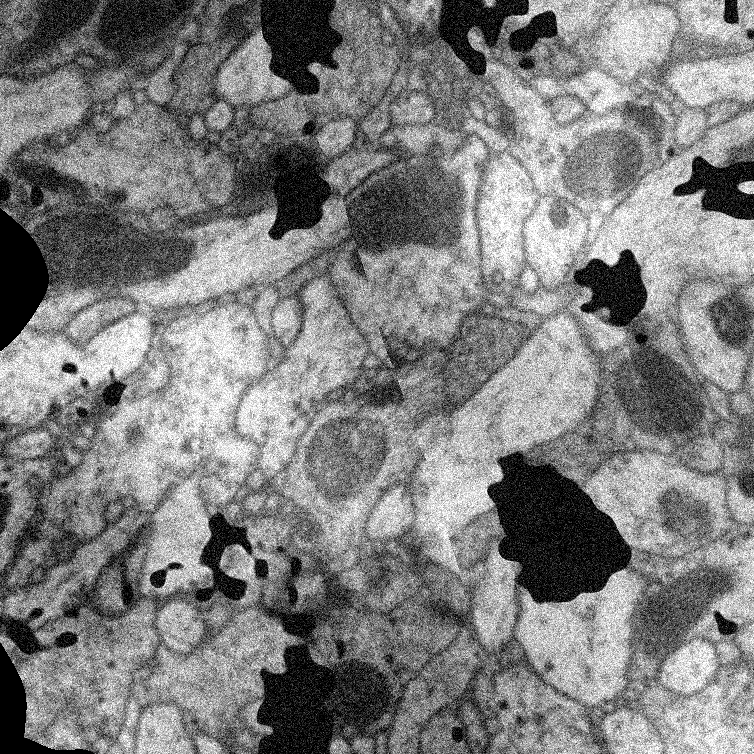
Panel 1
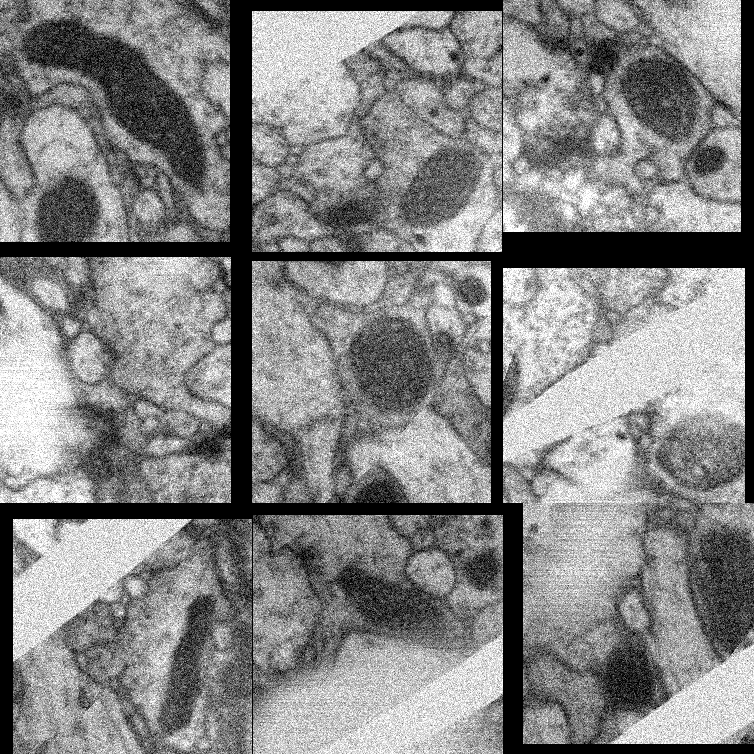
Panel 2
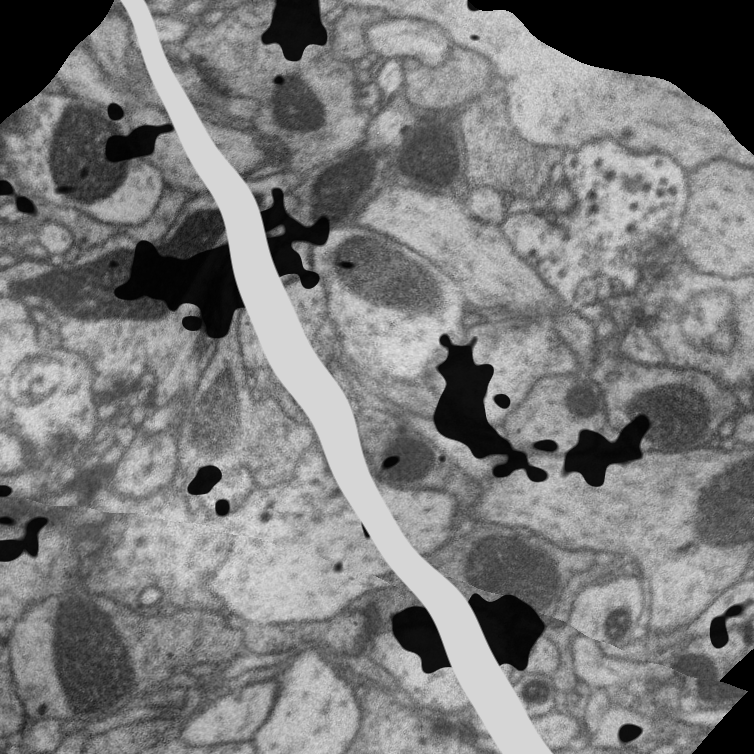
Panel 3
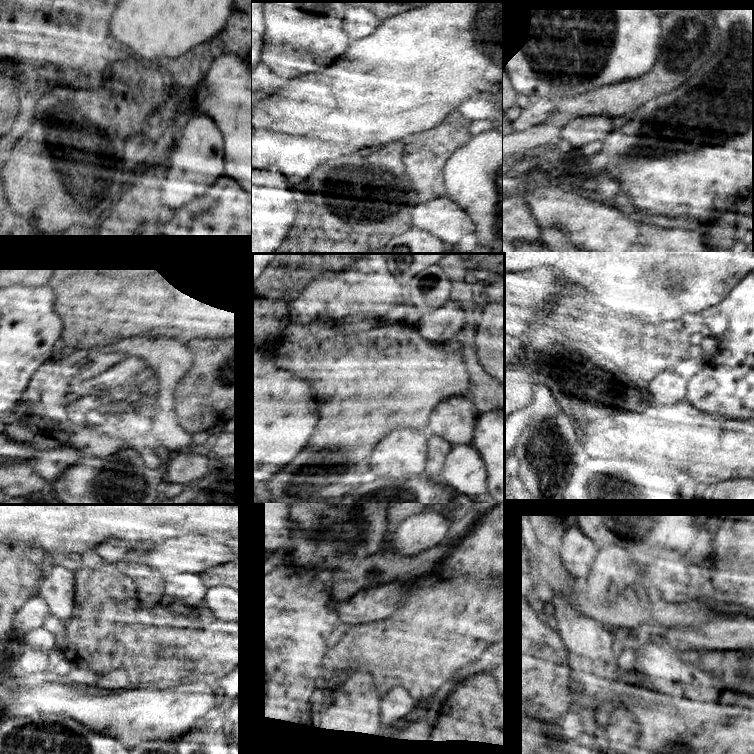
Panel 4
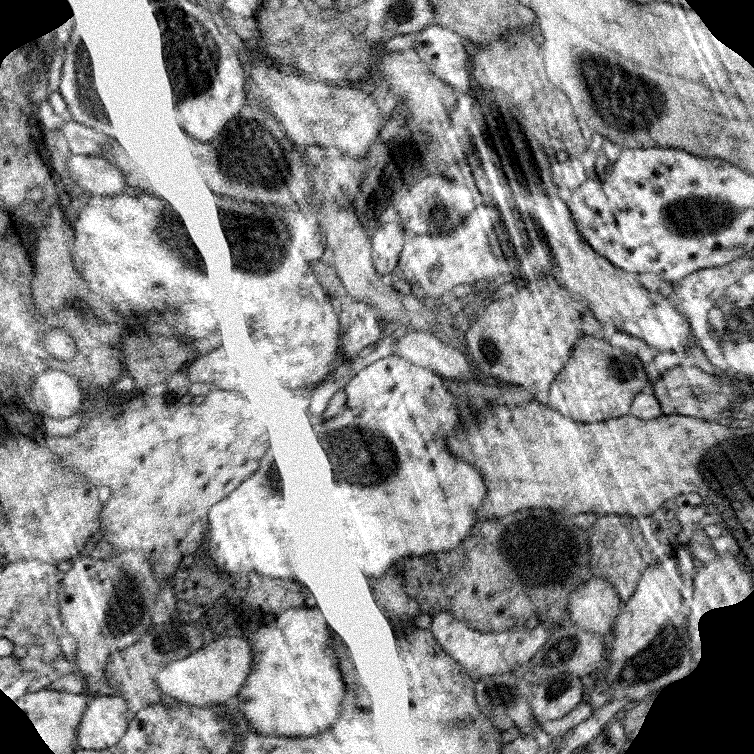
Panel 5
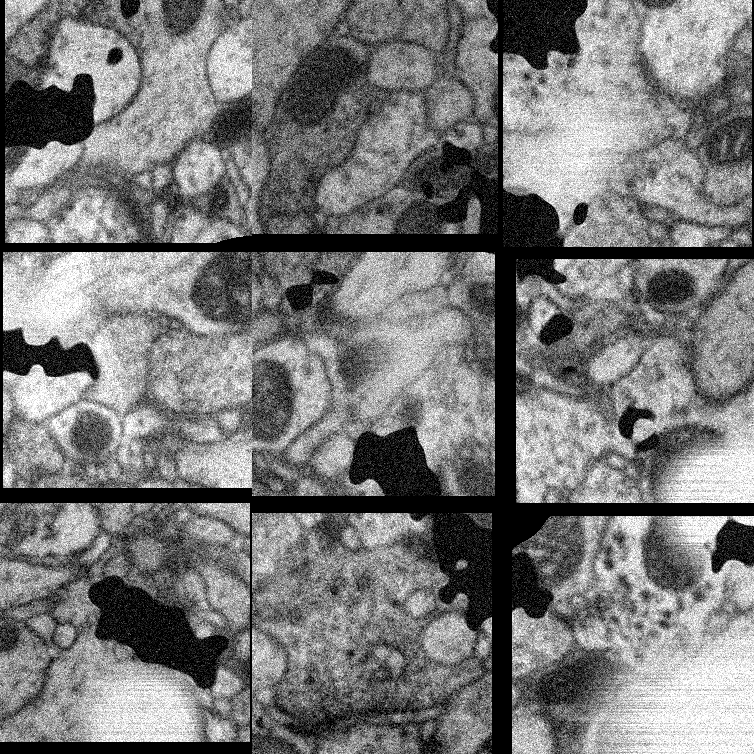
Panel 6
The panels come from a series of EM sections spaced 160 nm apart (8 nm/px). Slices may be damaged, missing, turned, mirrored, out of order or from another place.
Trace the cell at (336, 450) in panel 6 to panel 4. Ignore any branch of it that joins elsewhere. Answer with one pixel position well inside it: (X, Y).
(584, 130)

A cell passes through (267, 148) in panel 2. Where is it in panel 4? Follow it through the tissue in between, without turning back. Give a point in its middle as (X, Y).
(622, 732)

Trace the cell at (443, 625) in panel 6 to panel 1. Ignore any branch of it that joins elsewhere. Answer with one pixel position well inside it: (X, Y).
(180, 624)

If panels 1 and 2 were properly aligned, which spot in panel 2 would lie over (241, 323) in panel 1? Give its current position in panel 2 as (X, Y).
(34, 8)

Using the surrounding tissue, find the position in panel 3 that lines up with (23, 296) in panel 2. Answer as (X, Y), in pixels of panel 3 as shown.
(79, 442)

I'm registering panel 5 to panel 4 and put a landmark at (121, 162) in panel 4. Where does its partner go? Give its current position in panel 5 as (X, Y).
(156, 626)

